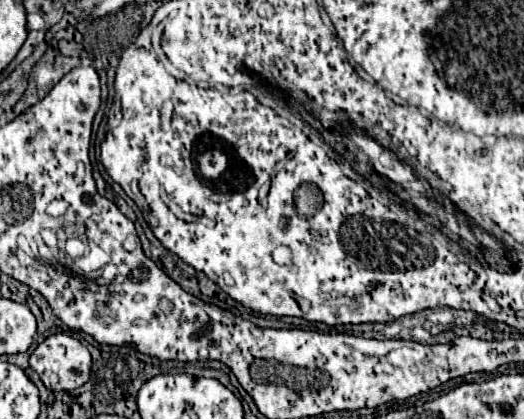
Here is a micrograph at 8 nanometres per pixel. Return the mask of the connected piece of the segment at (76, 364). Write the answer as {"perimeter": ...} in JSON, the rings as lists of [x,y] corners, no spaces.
{"perimeter":[[[57,332],[49,338],[45,338],[35,352],[31,354],[31,368],[39,374],[43,384],[49,390],[73,390],[83,386],[91,376],[91,354],[89,350],[73,336]]]}

